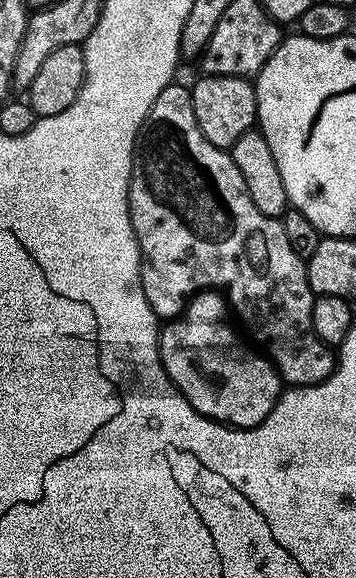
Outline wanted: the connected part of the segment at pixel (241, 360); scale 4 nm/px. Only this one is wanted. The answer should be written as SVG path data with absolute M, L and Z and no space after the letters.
M217 291L199 293L180 317L161 331L161 362L173 386L199 415L234 429L258 429L275 411L283 392L281 372L264 352L248 349L225 320L231 310Z

